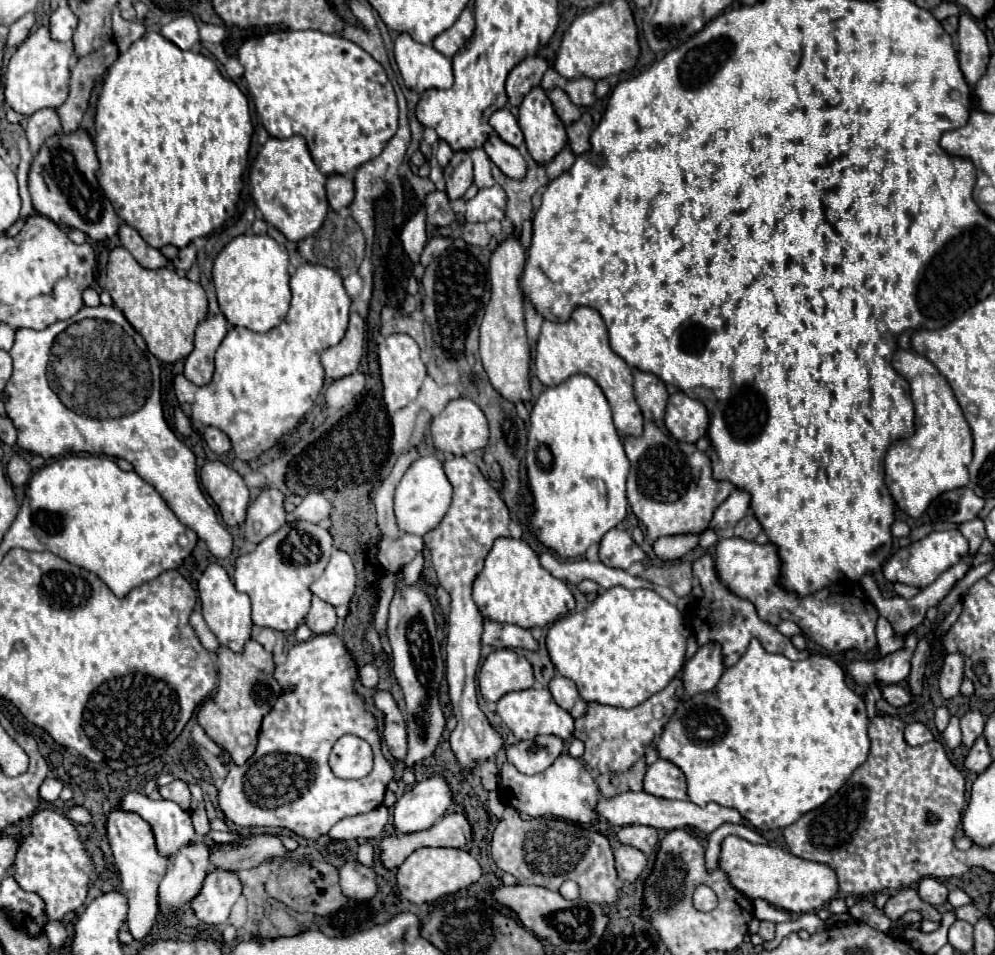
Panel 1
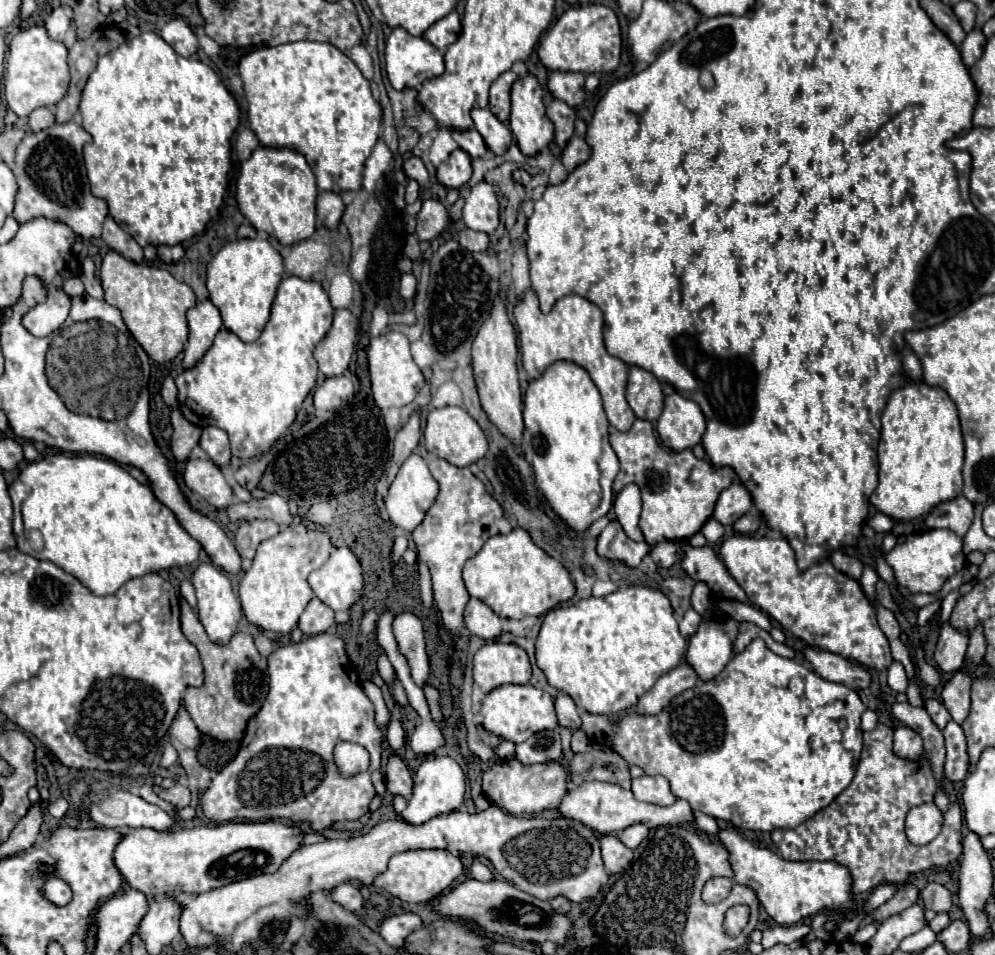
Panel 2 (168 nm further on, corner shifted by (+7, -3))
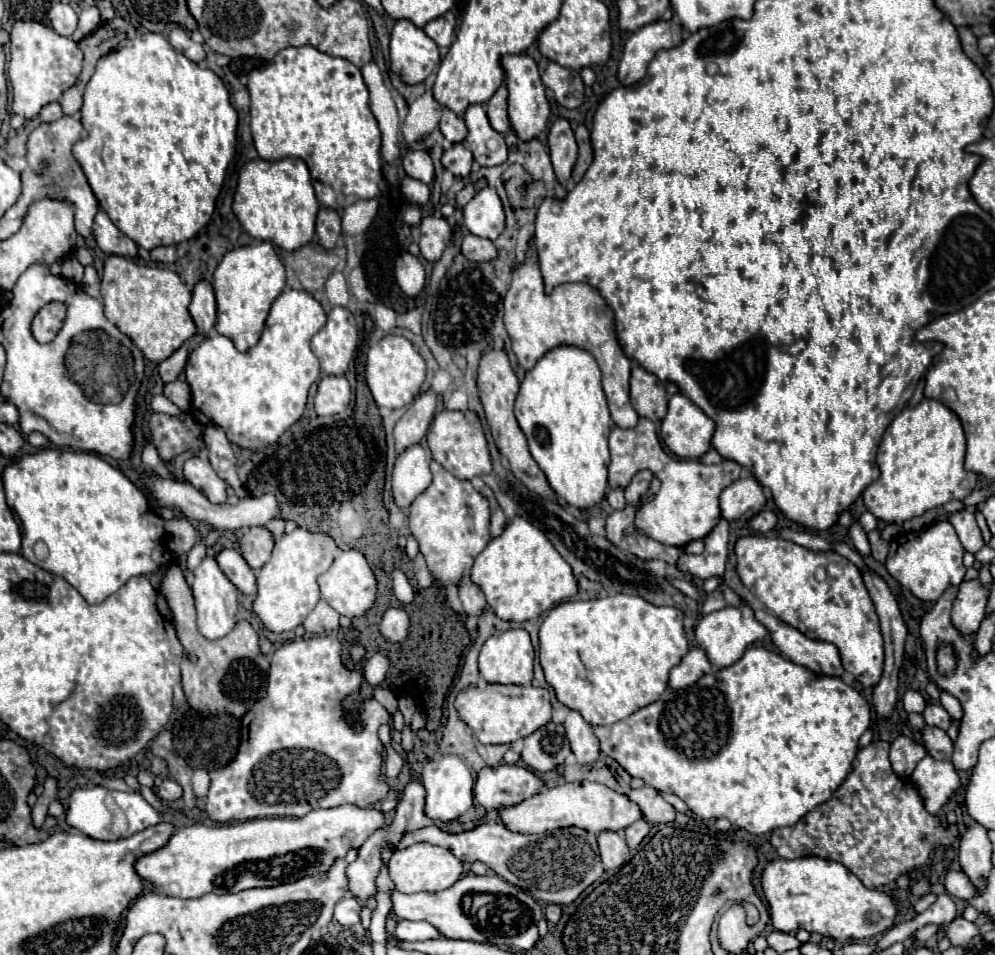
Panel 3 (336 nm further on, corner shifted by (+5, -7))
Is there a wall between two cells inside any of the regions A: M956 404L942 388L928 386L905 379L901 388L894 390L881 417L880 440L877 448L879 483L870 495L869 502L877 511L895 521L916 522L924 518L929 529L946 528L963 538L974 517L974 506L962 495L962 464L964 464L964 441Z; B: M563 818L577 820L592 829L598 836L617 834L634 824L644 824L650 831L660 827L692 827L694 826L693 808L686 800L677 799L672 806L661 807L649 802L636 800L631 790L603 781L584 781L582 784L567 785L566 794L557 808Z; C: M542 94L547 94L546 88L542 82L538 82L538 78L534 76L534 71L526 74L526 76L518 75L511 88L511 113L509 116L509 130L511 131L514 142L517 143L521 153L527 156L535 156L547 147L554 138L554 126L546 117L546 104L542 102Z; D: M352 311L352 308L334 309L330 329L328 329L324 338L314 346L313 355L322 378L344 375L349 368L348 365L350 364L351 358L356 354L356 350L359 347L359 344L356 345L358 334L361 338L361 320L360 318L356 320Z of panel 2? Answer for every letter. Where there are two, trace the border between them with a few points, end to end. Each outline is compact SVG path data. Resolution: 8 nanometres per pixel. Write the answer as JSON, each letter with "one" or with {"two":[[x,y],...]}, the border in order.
{"A":{"two":[[961,495],[937,503],[923,517]]},"B":"one","C":"one","D":"one"}

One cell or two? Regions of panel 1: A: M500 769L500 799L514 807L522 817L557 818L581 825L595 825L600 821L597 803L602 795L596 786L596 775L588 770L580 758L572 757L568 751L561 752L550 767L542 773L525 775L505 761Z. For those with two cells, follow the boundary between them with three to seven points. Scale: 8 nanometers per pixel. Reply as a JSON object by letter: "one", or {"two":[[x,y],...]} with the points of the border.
{"A":"one"}

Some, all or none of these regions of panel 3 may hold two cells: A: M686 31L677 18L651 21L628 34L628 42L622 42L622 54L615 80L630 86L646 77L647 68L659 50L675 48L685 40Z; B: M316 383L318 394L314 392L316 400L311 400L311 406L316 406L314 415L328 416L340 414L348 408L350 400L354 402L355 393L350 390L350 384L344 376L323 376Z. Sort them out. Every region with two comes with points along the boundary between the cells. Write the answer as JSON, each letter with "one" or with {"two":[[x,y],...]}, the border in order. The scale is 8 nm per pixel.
{"A":"one","B":"one"}

